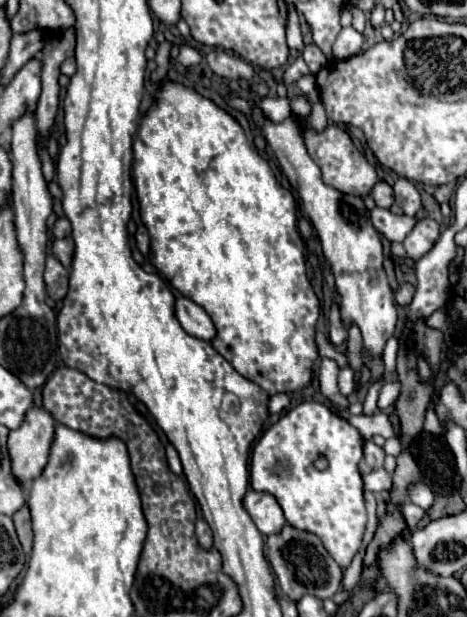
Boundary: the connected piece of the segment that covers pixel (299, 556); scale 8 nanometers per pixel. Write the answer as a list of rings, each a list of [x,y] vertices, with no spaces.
[[[286,524],[280,534],[266,538],[266,548],[268,548],[266,558],[276,574],[276,580],[290,600],[300,600],[304,594],[312,594],[316,598],[326,600],[340,590],[342,570],[314,534],[296,530],[290,524]]]

